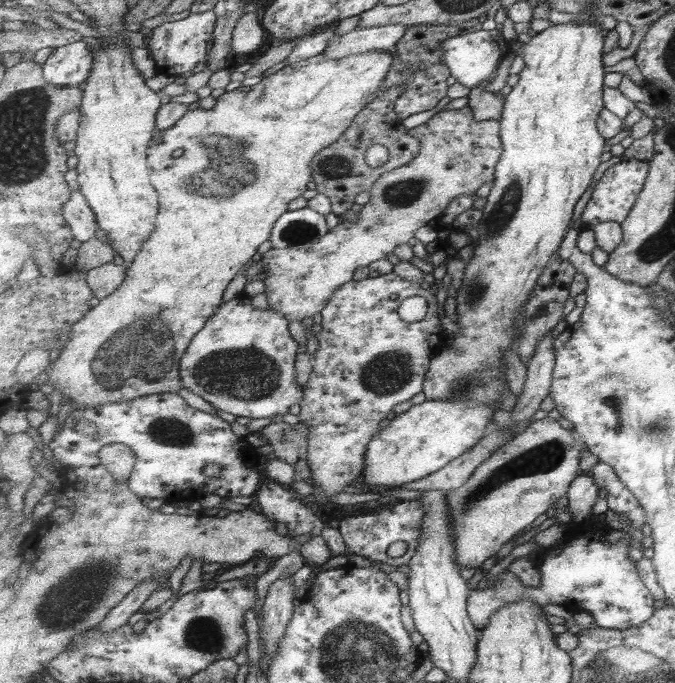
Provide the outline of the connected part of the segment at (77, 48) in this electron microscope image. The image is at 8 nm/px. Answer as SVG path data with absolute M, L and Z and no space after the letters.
M87 42L56 48L43 64L45 80L63 88L83 87L94 70L95 61L96 52Z

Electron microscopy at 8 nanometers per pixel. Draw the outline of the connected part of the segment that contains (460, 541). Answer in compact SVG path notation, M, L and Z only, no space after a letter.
M545 417L532 423L503 447L500 447L486 462L483 462L467 482L455 490L446 491L450 508L450 521L454 525L455 560L458 565L480 568L491 556L505 552L517 534L541 519L568 494L570 486L579 474L581 452L584 443L569 427L563 427L558 420Z

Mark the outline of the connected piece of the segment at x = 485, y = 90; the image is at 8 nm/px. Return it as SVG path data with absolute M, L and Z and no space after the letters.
M485 81L470 89L468 107L473 108L476 121L501 120L503 117L504 101L489 90L489 84L491 81Z

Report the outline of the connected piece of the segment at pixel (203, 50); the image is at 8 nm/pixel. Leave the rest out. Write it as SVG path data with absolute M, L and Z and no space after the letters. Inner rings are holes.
M214 9L209 11L191 13L188 17L177 21L166 22L152 29L152 33L145 33L146 48L155 64L158 74L175 76L191 72L197 62L201 62L212 46L214 32L218 22L218 15Z

